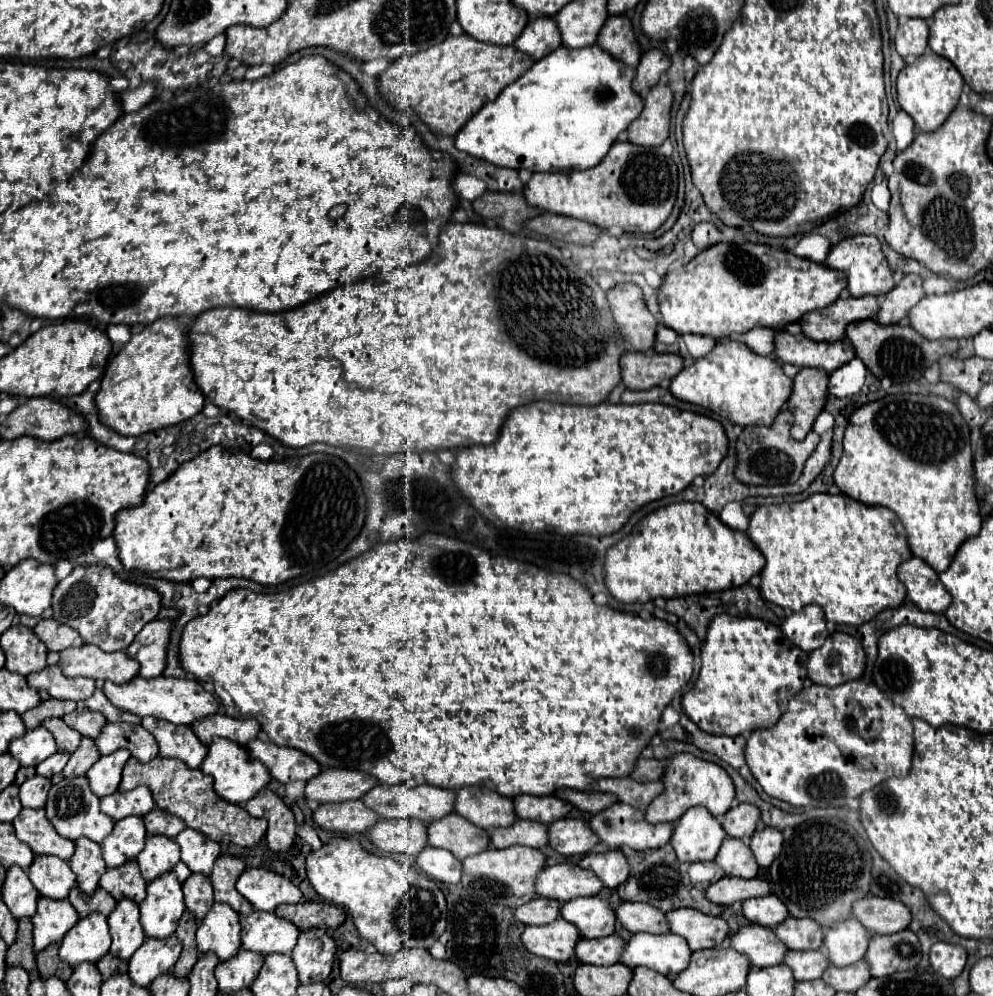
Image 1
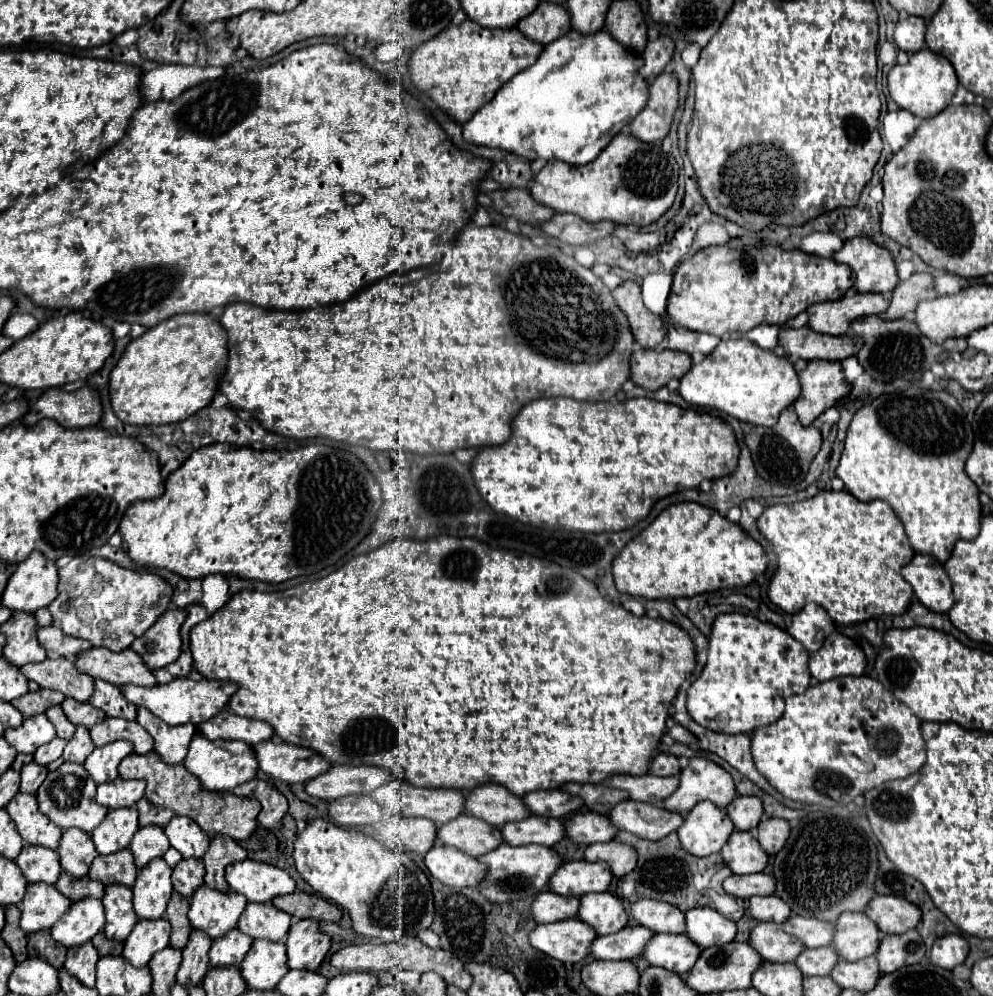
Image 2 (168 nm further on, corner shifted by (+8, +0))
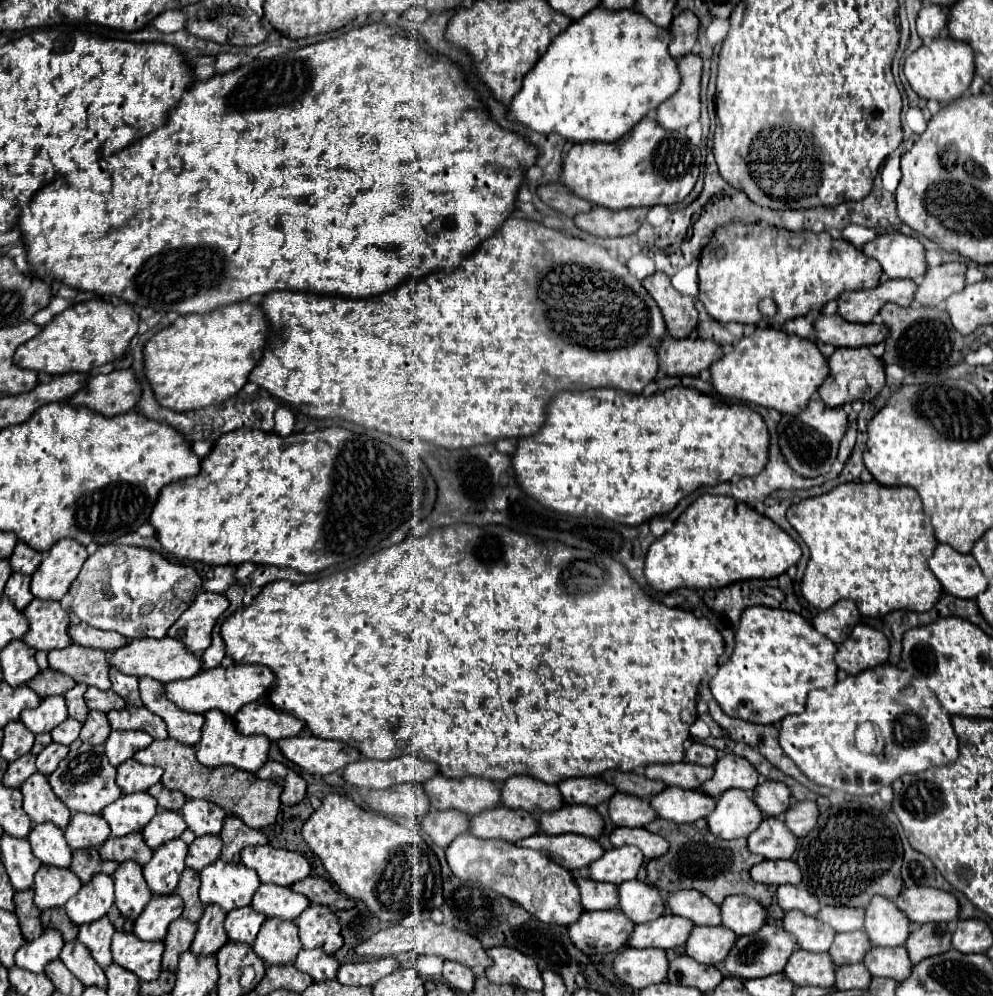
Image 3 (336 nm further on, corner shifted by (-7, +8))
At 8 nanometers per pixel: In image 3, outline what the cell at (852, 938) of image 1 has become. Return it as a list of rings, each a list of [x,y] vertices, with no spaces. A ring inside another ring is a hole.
[[[872,897],[866,907],[864,933],[874,947],[896,947],[904,945],[910,933],[908,917],[894,905],[892,899]]]

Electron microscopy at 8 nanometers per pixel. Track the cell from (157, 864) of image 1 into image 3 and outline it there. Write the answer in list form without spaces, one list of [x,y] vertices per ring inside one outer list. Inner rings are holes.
[[[158,811],[156,817],[144,827],[142,835],[150,849],[158,849],[170,839],[178,839],[186,829],[186,821],[176,811]]]

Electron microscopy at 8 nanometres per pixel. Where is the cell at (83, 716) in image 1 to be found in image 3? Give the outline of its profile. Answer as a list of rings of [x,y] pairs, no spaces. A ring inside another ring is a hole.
[[[88,687],[88,691],[84,693],[84,699],[88,703],[88,709],[96,709],[96,711],[102,711],[102,713],[126,707],[126,701],[122,697],[118,697],[112,689],[100,691],[96,687]]]

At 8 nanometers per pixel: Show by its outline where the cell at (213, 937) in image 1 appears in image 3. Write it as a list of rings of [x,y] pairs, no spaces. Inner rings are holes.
[[[220,859],[202,869],[200,879],[200,901],[204,905],[220,905],[224,913],[248,907],[260,887],[260,879],[252,869],[246,869],[242,863],[232,865]]]

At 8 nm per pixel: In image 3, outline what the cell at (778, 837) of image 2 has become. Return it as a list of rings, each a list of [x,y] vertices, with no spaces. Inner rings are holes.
[[[794,803],[788,807],[788,811],[782,815],[786,827],[796,835],[796,837],[806,837],[806,833],[816,825],[818,819],[818,807],[814,803]]]

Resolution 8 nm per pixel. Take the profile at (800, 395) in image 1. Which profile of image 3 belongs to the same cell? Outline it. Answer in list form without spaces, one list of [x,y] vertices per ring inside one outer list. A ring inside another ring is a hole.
[[[868,347],[836,349],[828,359],[828,367],[830,373],[818,389],[820,399],[828,407],[842,407],[844,403],[852,401],[848,393],[848,383],[854,377],[864,377],[868,381],[870,397],[880,393],[880,389],[884,387],[884,365],[868,351]]]

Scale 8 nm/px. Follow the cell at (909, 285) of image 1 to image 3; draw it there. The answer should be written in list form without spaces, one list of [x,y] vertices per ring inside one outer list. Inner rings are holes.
[[[958,261],[930,267],[916,289],[912,305],[938,307],[946,297],[964,289],[964,273],[966,265]]]

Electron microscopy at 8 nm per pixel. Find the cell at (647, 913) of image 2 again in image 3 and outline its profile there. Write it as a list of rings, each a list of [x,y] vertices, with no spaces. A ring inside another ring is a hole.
[[[680,891],[666,895],[666,909],[690,919],[694,925],[720,925],[720,909],[700,891]]]

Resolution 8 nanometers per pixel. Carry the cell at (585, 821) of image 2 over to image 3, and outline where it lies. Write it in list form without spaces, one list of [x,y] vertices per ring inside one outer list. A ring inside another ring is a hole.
[[[616,793],[608,803],[608,817],[616,827],[644,827],[656,819],[656,813],[652,813],[648,799]]]

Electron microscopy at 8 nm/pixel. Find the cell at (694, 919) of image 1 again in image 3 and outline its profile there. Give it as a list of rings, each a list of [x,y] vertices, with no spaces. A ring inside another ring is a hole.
[[[744,895],[726,897],[724,903],[720,905],[720,915],[722,915],[722,927],[734,931],[738,937],[754,933],[766,921],[764,907],[756,899]]]

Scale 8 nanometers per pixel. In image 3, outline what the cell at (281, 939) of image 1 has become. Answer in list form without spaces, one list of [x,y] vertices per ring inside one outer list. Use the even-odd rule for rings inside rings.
[[[260,885],[252,899],[252,907],[258,913],[268,919],[276,917],[282,921],[296,921],[308,905],[310,901],[304,895],[280,885]]]

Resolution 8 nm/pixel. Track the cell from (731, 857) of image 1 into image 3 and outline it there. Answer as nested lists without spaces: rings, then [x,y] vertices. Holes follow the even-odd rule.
[[[764,817],[760,827],[752,835],[748,835],[750,853],[762,855],[764,859],[774,859],[774,861],[776,859],[790,859],[794,855],[794,851],[796,851],[796,843],[798,843],[798,839],[786,829],[782,817]]]

